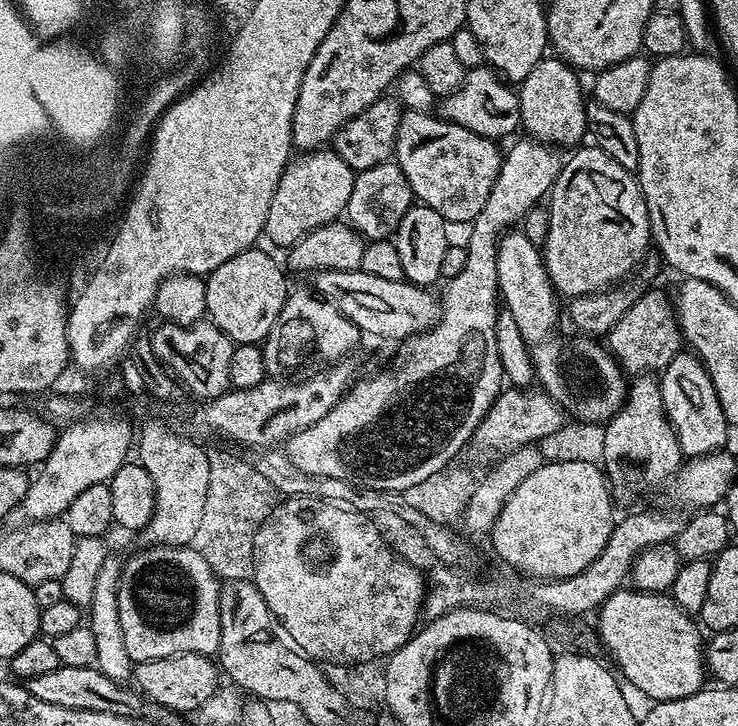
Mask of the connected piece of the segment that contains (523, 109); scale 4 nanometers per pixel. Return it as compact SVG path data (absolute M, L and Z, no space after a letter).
M545 58L536 63L524 80L519 81L520 128L528 131L525 133L529 137L539 138L561 149L571 149L583 141L580 139L585 139L588 131L588 110L584 100L586 88L580 85L576 76L579 76L577 69L571 64L559 58Z

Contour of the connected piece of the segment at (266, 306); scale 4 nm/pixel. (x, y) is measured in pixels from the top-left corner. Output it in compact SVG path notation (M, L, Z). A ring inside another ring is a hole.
M253 246L242 254L234 254L230 262L222 262L222 266L209 272L204 280L207 319L215 328L222 330L222 334L229 336L233 345L263 345L274 322L278 322L278 314L282 314L282 306L290 291L284 277L285 269L276 265L274 257L258 249Z

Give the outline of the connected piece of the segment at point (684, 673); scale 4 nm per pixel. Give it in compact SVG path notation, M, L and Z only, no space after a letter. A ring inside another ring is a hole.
M625 586L614 594L610 594L610 598L606 598L604 604L600 605L596 618L594 627L600 635L601 642L604 643L605 653L616 659L615 667L618 672L618 667L620 667L621 672L619 675L625 681L628 679L638 691L645 692L650 698L649 701L659 702L686 698L705 687L705 637L700 637L701 629L698 627L697 621L689 613L680 609L671 595L663 592L642 592Z

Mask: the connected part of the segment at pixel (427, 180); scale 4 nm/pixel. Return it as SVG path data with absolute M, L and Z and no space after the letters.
M405 111L400 117L394 161L405 175L406 182L412 188L412 195L419 203L430 206L430 210L438 210L438 214L449 225L467 225L476 219L476 215L486 206L486 198L490 198L490 190L498 178L498 170L502 152L497 141L488 140L485 136L474 134L439 115Z

